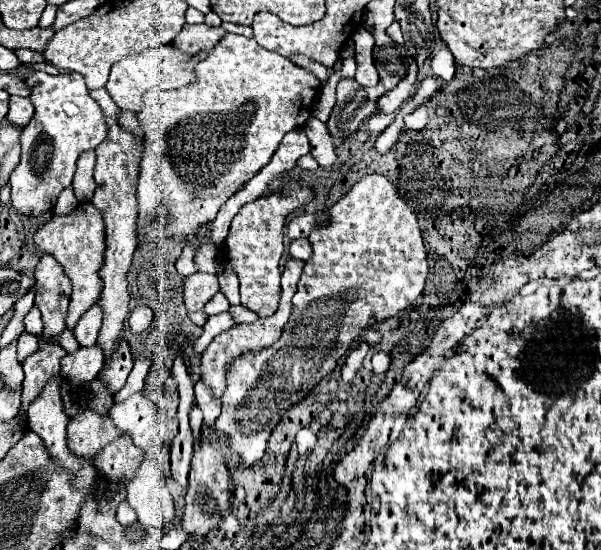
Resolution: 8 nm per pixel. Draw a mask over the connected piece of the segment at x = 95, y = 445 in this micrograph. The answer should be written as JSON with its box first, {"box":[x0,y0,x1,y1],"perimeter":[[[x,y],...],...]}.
{"box":[68,408,120,464],"perimeter":[[[86,408],[84,414],[78,414],[74,418],[70,418],[68,422],[68,448],[74,456],[78,458],[86,458],[94,464],[96,454],[110,444],[112,440],[116,440],[120,434],[120,428],[116,428],[114,420],[110,416],[102,416],[92,412],[90,408]]]}

